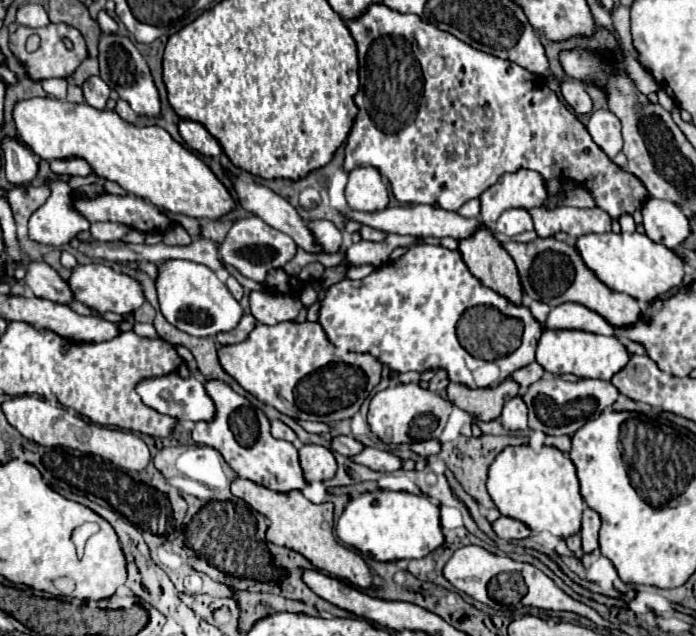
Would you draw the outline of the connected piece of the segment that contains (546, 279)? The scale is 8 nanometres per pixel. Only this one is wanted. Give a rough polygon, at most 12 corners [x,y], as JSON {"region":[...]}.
{"region":[[554,237],[502,243],[522,289],[550,307],[582,303],[616,327],[640,317],[578,249]]}

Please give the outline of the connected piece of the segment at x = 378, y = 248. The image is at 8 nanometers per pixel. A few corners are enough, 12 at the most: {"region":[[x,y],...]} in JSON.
{"region":[[412,235],[380,243],[358,241],[346,249],[350,267],[380,267],[396,247],[420,245]]}

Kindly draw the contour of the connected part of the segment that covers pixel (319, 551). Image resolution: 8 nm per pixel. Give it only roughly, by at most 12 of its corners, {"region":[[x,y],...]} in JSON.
{"region":[[234,479],[270,519],[266,539],[324,575],[374,587],[356,551],[334,539],[334,505]]}

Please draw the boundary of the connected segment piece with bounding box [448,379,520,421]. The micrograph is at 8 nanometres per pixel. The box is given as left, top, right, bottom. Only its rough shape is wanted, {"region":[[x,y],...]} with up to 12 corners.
{"region":[[518,383],[470,389],[448,385],[448,399],[482,421],[500,417]]}

